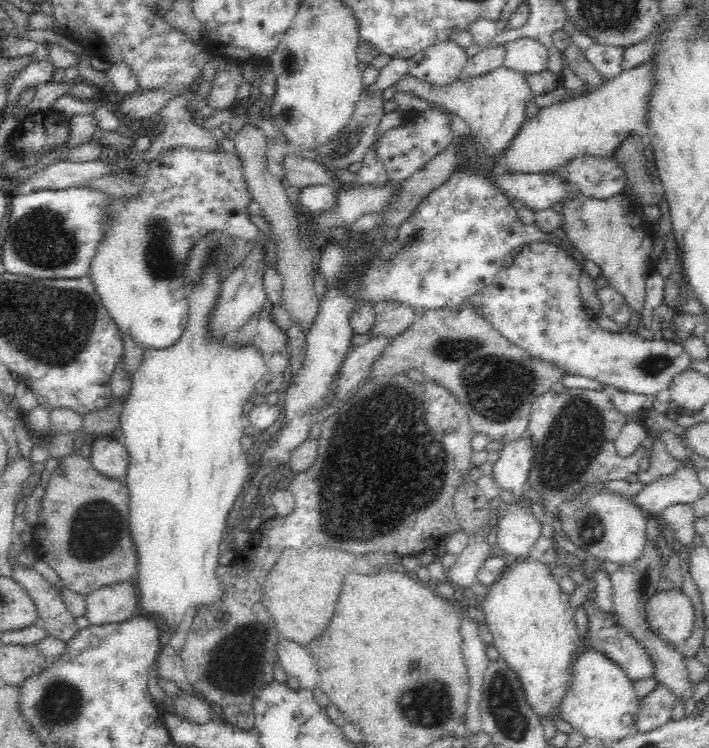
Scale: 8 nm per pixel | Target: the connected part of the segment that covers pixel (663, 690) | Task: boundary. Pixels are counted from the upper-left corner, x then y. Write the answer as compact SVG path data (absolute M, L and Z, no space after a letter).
M656 686L653 692L640 701L637 718L632 724L633 731L650 732L669 724L675 702L675 695L666 686Z

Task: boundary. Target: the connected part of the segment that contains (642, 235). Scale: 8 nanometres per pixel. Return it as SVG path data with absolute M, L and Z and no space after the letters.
M574 192L572 199L562 203L562 231L574 249L601 268L608 285L624 296L632 311L641 312L646 296L646 276L652 272L653 238L647 224L634 214L634 205L623 193L607 200L598 200Z

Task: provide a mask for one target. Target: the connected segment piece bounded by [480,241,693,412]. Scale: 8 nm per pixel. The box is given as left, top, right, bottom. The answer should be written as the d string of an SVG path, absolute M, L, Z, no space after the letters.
M537 241L522 246L510 268L502 269L498 280L483 288L480 303L484 309L483 318L490 323L494 331L507 338L512 344L523 348L528 354L546 362L553 362L563 372L574 376L586 376L598 380L602 386L620 392L635 392L646 396L656 396L653 408L664 412L662 404L674 376L692 368L691 356L680 343L674 341L647 340L634 333L623 331L610 333L602 329L589 314L585 312L579 289L581 267L574 261L567 250L552 243Z

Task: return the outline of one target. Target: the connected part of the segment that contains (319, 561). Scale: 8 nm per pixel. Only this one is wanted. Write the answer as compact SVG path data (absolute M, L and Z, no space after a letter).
M288 548L280 554L278 562L266 576L262 603L272 616L282 638L298 644L310 644L328 628L346 572L348 570L344 570L344 566L340 564L336 550Z

